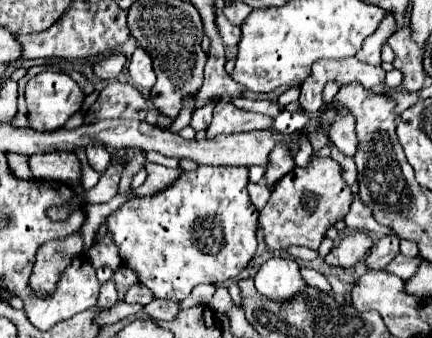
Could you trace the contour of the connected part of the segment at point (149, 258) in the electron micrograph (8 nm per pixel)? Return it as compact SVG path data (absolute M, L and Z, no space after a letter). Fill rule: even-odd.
M200 165L168 189L122 205L106 225L124 267L132 269L156 299L172 301L182 301L200 283L220 285L236 277L258 245L258 211L252 207L246 185L246 167Z

